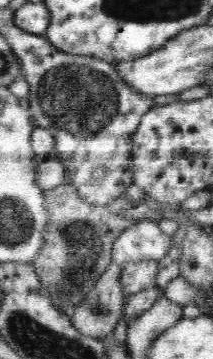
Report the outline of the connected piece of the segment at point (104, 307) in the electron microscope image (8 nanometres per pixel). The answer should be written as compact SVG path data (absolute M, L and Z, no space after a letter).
M112 261L91 292L75 307L72 324L79 333L104 341L122 317L121 266Z

